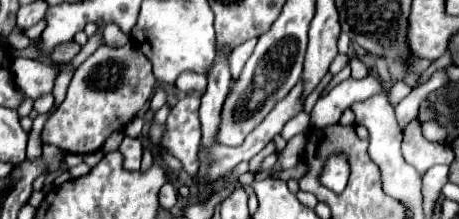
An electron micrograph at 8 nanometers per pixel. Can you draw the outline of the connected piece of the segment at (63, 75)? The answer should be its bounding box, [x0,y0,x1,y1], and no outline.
[53,62,75,109]

